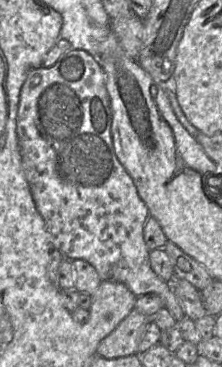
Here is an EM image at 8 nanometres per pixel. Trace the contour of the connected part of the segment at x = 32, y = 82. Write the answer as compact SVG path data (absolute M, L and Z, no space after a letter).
M70 49L52 67L32 69L21 89L16 123L25 178L55 249L66 259L86 260L95 267L102 280L123 283L136 297L156 293L179 322L185 313L171 283L163 281L151 267L150 250L144 241L144 225L150 215L149 210L115 153L111 126L112 111L106 76L94 56L84 50Z

